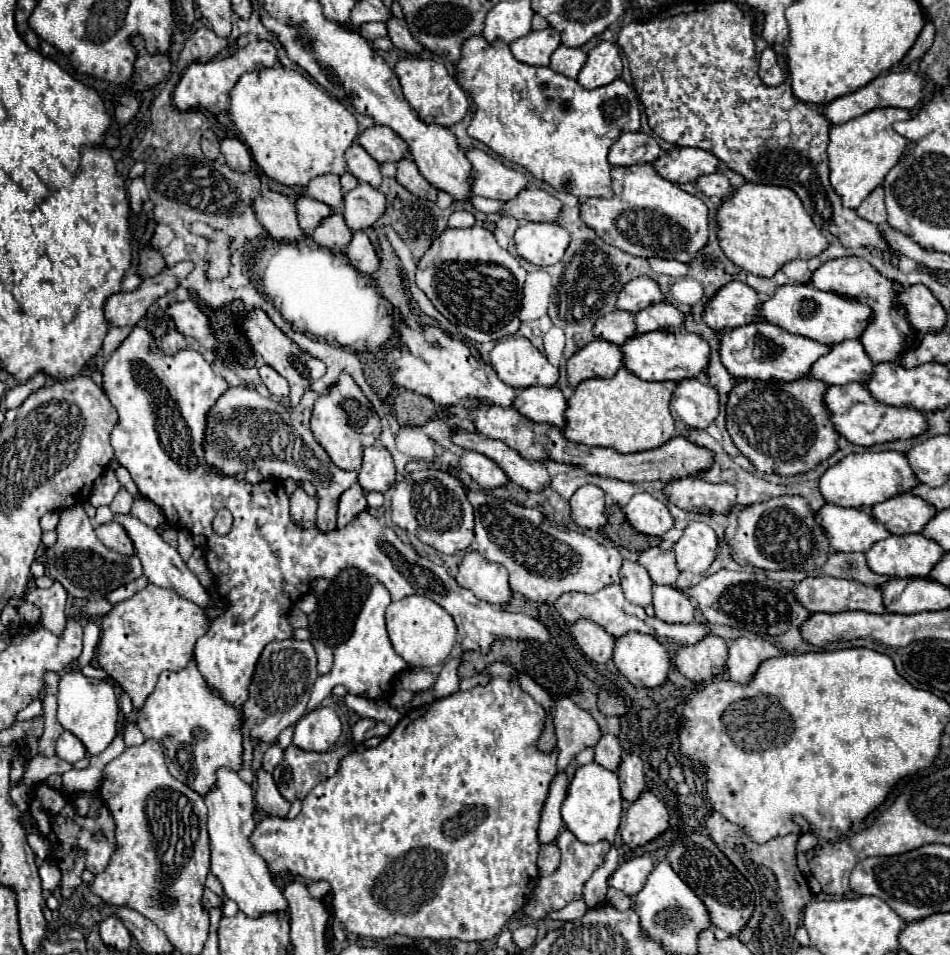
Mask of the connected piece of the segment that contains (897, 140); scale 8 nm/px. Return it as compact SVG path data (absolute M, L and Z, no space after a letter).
M876 108L858 118L830 128L830 184L842 198L846 208L858 208L868 194L882 184L886 174L896 166L906 150L906 138L902 138L892 124L898 120L910 120L910 112L902 108Z

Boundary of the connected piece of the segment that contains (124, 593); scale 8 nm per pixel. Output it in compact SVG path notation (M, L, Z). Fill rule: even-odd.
M140 576L138 580L130 582L130 584L124 584L124 586L116 588L114 592L110 592L110 594L106 596L106 600L110 600L112 604L116 604L116 602L124 602L124 600L132 598L136 592L140 592L140 590L142 590L146 584L148 584L148 580L146 580L144 576Z

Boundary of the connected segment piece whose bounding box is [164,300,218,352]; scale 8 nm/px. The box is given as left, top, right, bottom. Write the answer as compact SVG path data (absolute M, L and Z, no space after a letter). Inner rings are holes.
M186 300L172 304L164 310L164 314L174 320L178 332L196 338L208 352L214 352L218 348L218 340L210 328L210 318L202 312L198 302Z

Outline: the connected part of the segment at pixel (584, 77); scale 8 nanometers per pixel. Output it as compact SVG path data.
M600 42L594 50L588 52L588 60L578 74L578 82L584 88L600 88L618 78L622 78L622 56L612 42Z

